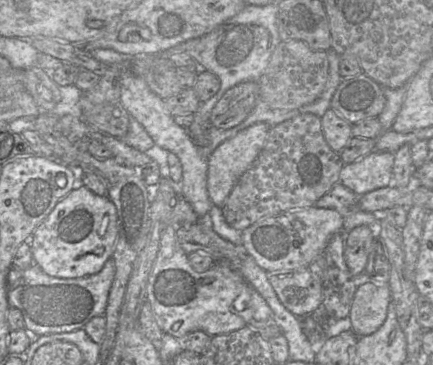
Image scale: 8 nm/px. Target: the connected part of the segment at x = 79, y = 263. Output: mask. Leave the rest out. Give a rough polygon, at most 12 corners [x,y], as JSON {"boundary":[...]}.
{"boundary":[[84,185],[35,228],[34,264],[98,273],[117,240],[115,205]]}

